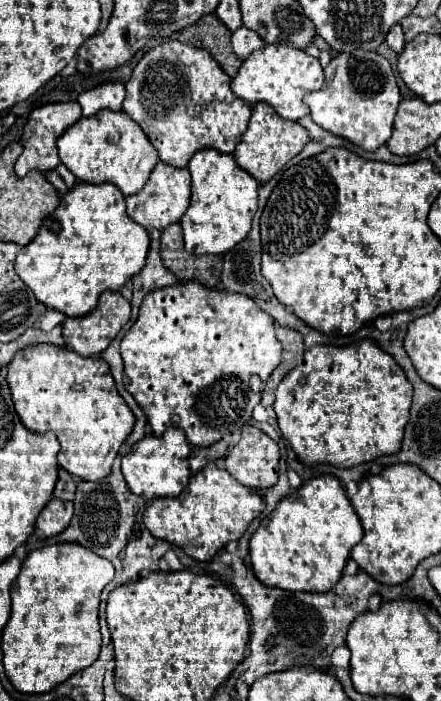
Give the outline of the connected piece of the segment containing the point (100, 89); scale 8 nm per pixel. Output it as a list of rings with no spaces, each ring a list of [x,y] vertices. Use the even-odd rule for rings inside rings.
[[[102,83],[78,97],[84,117],[90,117],[100,109],[120,111],[122,101],[124,101],[124,85],[122,83]]]

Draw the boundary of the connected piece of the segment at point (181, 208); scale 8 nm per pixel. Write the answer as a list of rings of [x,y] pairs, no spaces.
[[[162,161],[150,173],[150,179],[144,185],[144,189],[126,197],[128,215],[142,227],[156,227],[160,231],[170,223],[180,221],[188,205],[190,205],[190,171],[186,167],[176,169]]]

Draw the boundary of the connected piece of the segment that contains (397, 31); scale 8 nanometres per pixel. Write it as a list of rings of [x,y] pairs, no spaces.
[[[394,25],[394,27],[390,29],[390,33],[386,35],[386,45],[388,45],[392,51],[396,51],[396,53],[400,53],[400,51],[404,49],[406,41],[404,41],[404,33],[402,33],[402,27],[400,27],[400,25]]]

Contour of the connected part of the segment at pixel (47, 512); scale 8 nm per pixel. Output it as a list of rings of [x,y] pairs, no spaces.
[[[50,499],[48,505],[44,507],[44,511],[38,515],[34,535],[36,537],[52,537],[52,535],[62,533],[70,523],[72,513],[74,513],[72,501]]]

